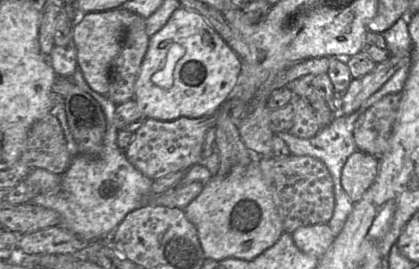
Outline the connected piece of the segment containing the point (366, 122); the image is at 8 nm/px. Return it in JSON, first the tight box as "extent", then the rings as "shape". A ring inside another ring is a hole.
{"extent":[353,93,401,158],"shape":[[[401,93],[385,95],[358,117],[353,129],[357,150],[382,158],[390,144],[401,98]]]}

